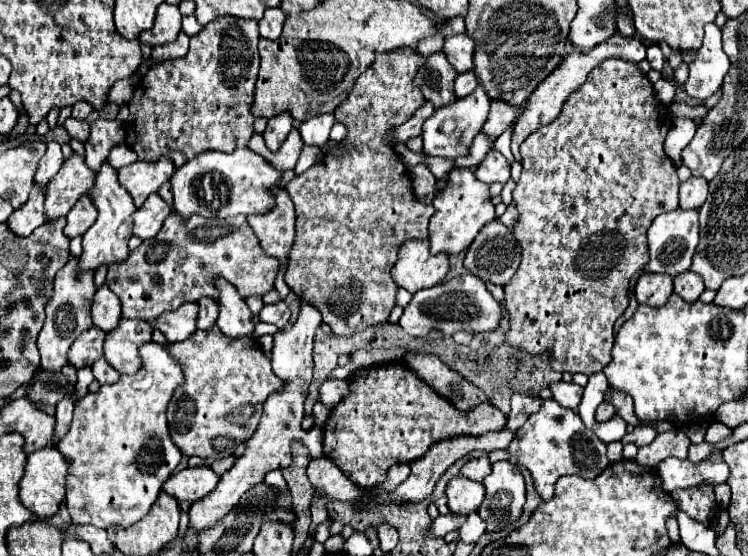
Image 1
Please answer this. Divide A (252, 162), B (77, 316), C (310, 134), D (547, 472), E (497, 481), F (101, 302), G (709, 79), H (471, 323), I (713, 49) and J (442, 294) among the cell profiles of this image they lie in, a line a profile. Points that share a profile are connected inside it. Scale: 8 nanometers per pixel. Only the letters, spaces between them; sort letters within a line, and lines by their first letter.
A
B
C
D
E
F
G I
H J

